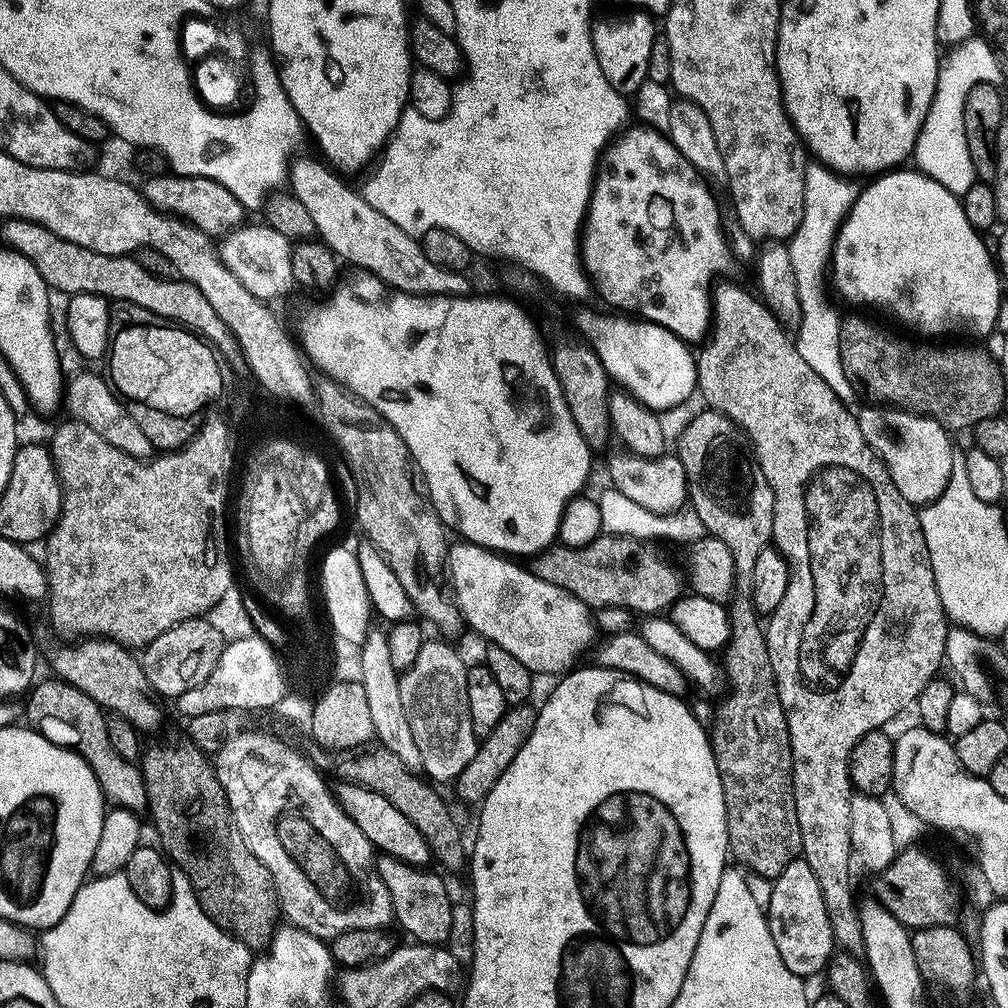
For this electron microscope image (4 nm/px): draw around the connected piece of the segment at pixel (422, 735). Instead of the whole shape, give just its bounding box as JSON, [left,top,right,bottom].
[400,643,482,785]

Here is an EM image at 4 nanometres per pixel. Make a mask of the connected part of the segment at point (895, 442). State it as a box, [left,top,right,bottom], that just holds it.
[859,406,958,506]

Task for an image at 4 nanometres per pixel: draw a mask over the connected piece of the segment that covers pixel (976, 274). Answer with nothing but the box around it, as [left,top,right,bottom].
[830,170,1002,338]

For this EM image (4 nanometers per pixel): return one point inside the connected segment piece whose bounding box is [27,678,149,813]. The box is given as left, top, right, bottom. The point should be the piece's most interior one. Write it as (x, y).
(61, 712)

